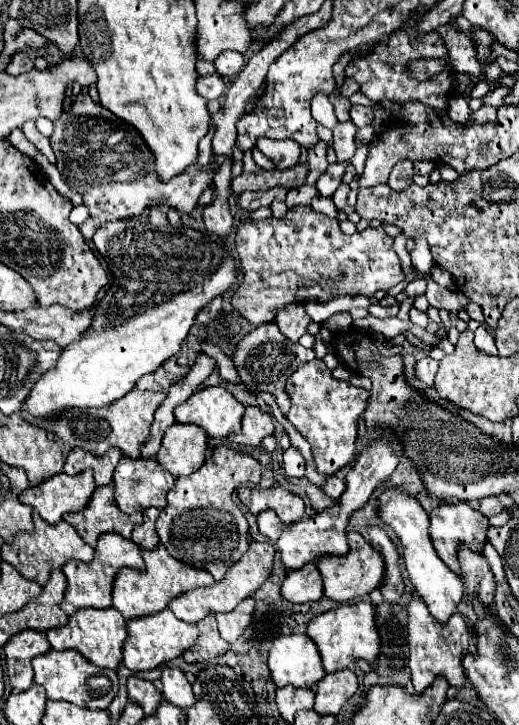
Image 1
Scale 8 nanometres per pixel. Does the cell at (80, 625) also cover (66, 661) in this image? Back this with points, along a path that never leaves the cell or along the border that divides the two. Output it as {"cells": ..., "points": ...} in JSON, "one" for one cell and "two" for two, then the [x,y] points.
{"cells":"two","points":[[52,649],[54,651],[59,652],[77,651],[78,655],[83,655],[91,664],[94,664],[99,668],[106,668],[111,670],[117,669]]}

